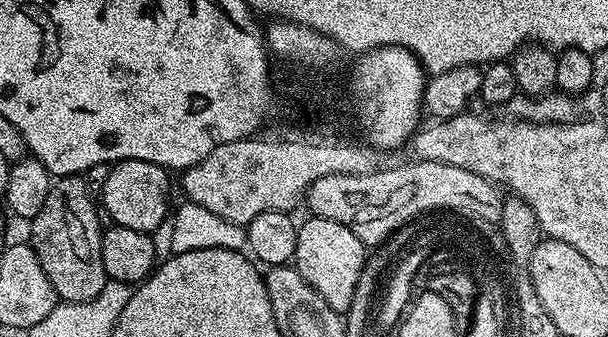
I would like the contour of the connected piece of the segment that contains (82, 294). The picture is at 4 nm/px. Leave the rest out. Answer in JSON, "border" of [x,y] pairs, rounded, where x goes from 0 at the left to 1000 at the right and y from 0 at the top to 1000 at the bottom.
{"border":[[[128,519],[92,528],[81,561],[81,585],[74,585],[67,632],[48,662],[51,736],[61,751],[61,774],[67,774],[67,798],[74,798],[74,822],[87,834],[92,878],[105,899],[150,893],[166,858],[179,849],[173,786],[166,786],[173,674],[163,665],[166,626],[158,593],[156,602],[150,593],[150,579],[153,567],[141,528]]]}

